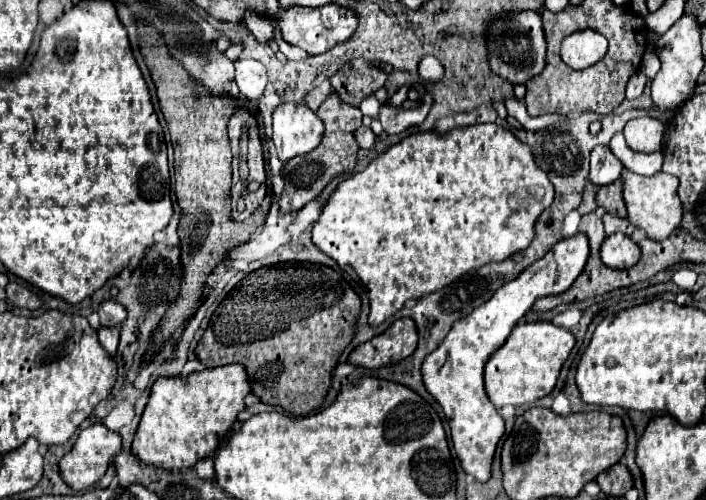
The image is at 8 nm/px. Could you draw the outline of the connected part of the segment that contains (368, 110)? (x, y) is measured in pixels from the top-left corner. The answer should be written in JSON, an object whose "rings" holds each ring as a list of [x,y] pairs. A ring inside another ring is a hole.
{"rings":[[[369,96],[365,98],[361,104],[359,104],[359,110],[371,118],[377,118],[379,116],[379,100],[375,96]]]}

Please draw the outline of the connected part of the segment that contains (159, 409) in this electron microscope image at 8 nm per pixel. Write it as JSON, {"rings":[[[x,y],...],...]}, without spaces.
{"rings":[[[241,364],[205,368],[187,378],[157,378],[135,432],[131,452],[141,462],[157,468],[193,468],[195,462],[207,458],[219,448],[221,440],[237,420],[237,414],[245,410],[245,396],[249,392],[251,388]]]}

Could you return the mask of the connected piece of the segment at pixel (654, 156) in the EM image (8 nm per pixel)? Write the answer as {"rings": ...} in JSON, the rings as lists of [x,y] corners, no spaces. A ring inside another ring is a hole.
{"rings":[[[623,132],[615,134],[609,142],[609,150],[613,156],[623,164],[623,168],[629,168],[635,174],[643,176],[653,176],[655,172],[661,170],[663,164],[663,154],[661,152],[651,152],[651,154],[635,154],[627,144]]]}

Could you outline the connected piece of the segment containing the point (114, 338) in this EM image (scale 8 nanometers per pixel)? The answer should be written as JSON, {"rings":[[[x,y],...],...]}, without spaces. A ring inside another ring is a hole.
{"rings":[[[101,326],[99,328],[99,342],[107,352],[113,356],[117,352],[117,342],[119,342],[119,328],[117,326]]]}

